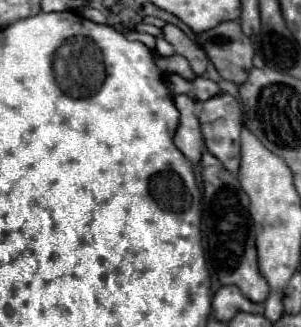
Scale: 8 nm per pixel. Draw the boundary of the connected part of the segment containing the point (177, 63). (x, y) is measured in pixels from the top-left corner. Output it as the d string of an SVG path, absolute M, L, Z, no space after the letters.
M174 55L174 57L172 57L172 59L168 59L168 61L156 61L156 63L158 63L158 67L160 67L162 71L176 73L176 75L184 77L186 81L192 81L192 79L196 79L194 71L192 71L192 69L190 69L190 65L186 63L186 59L182 59L180 55Z

